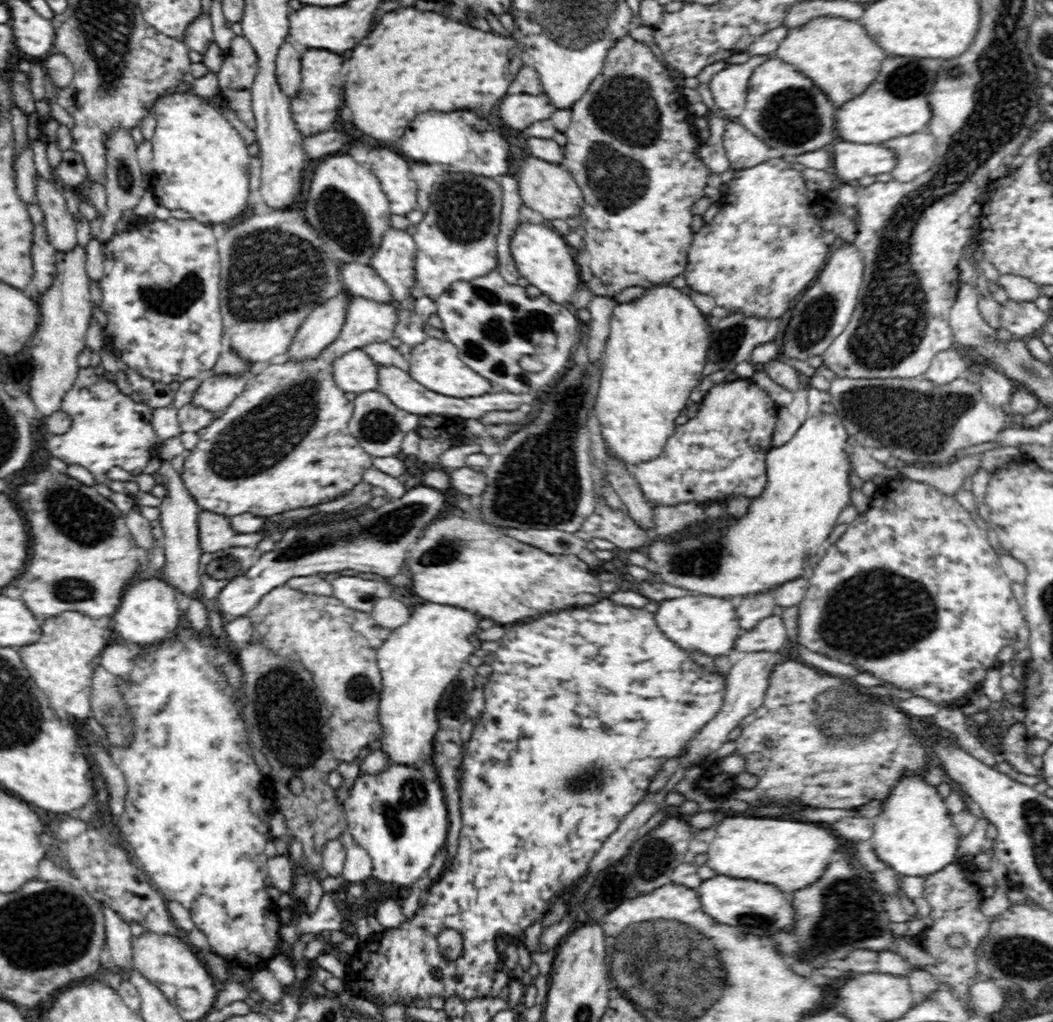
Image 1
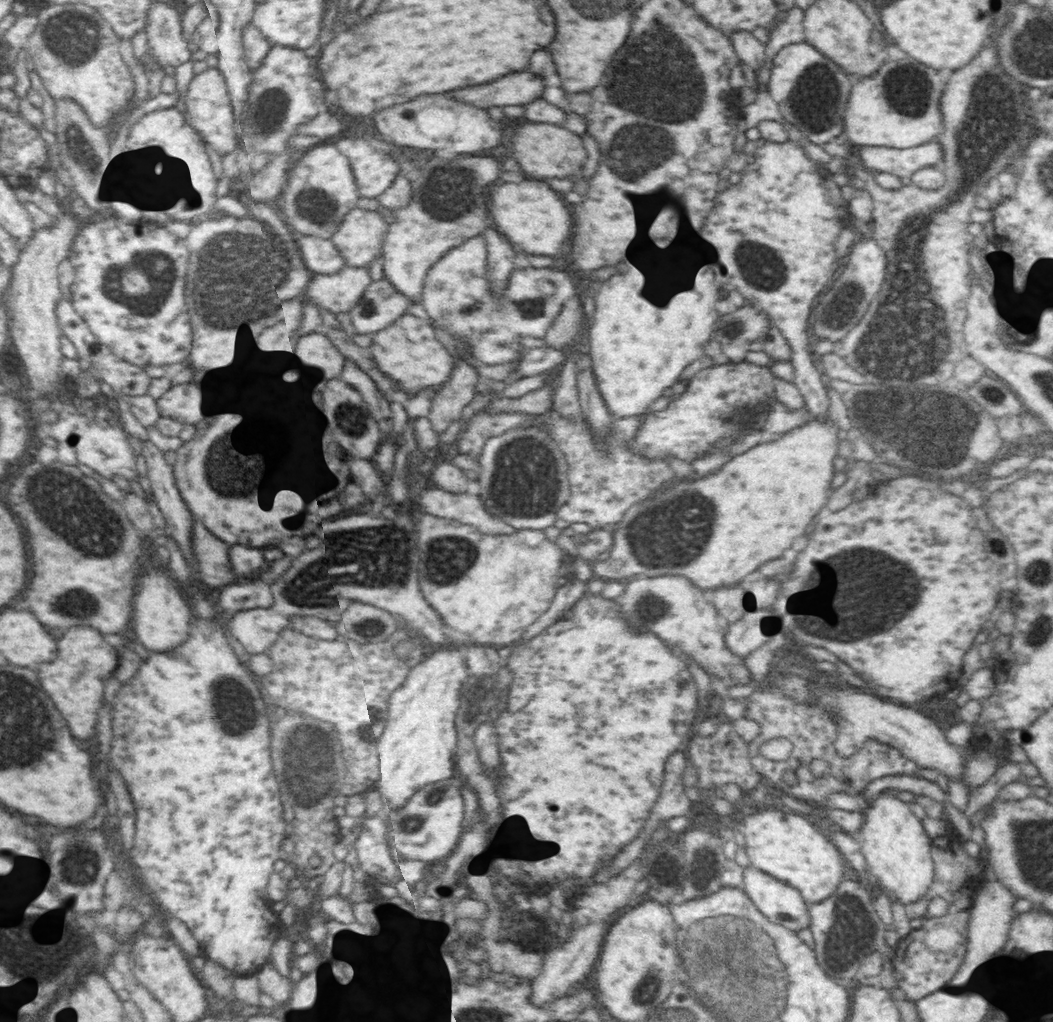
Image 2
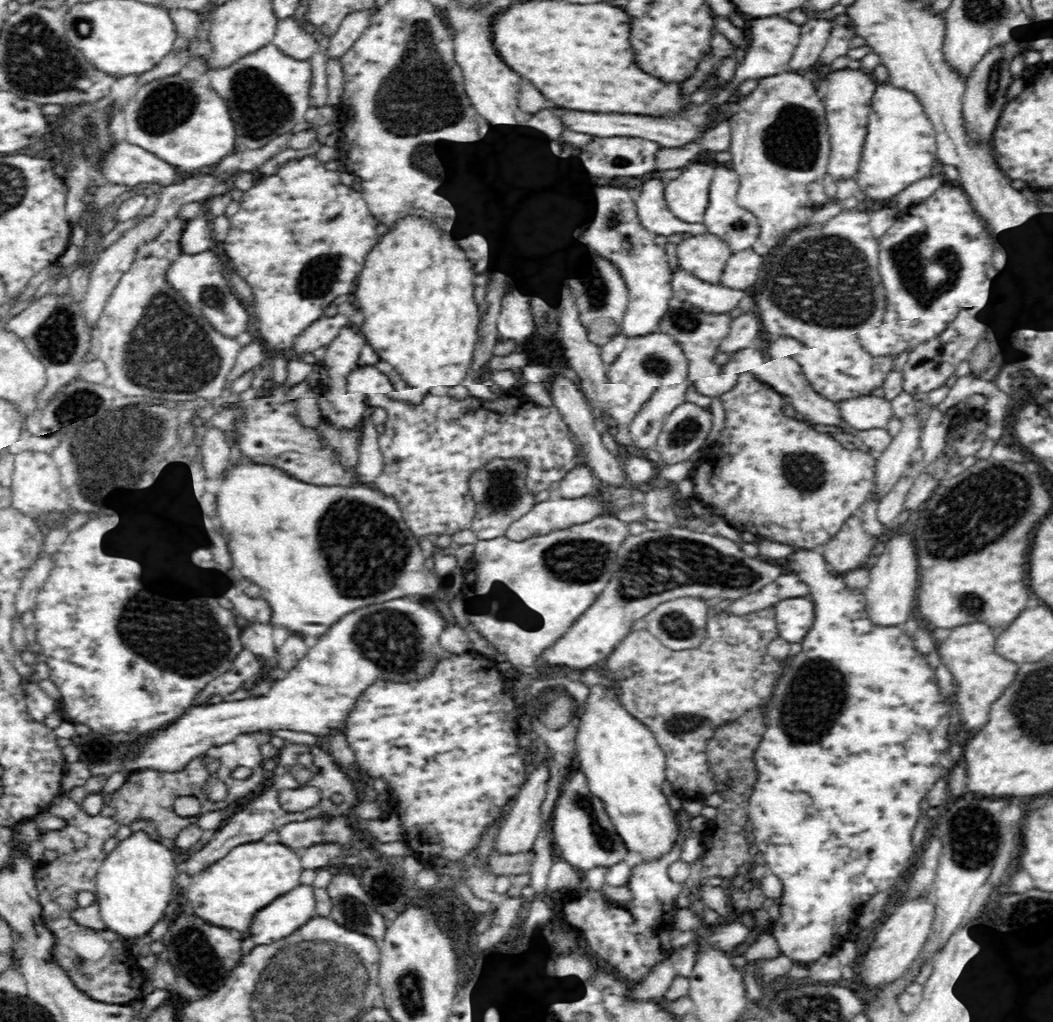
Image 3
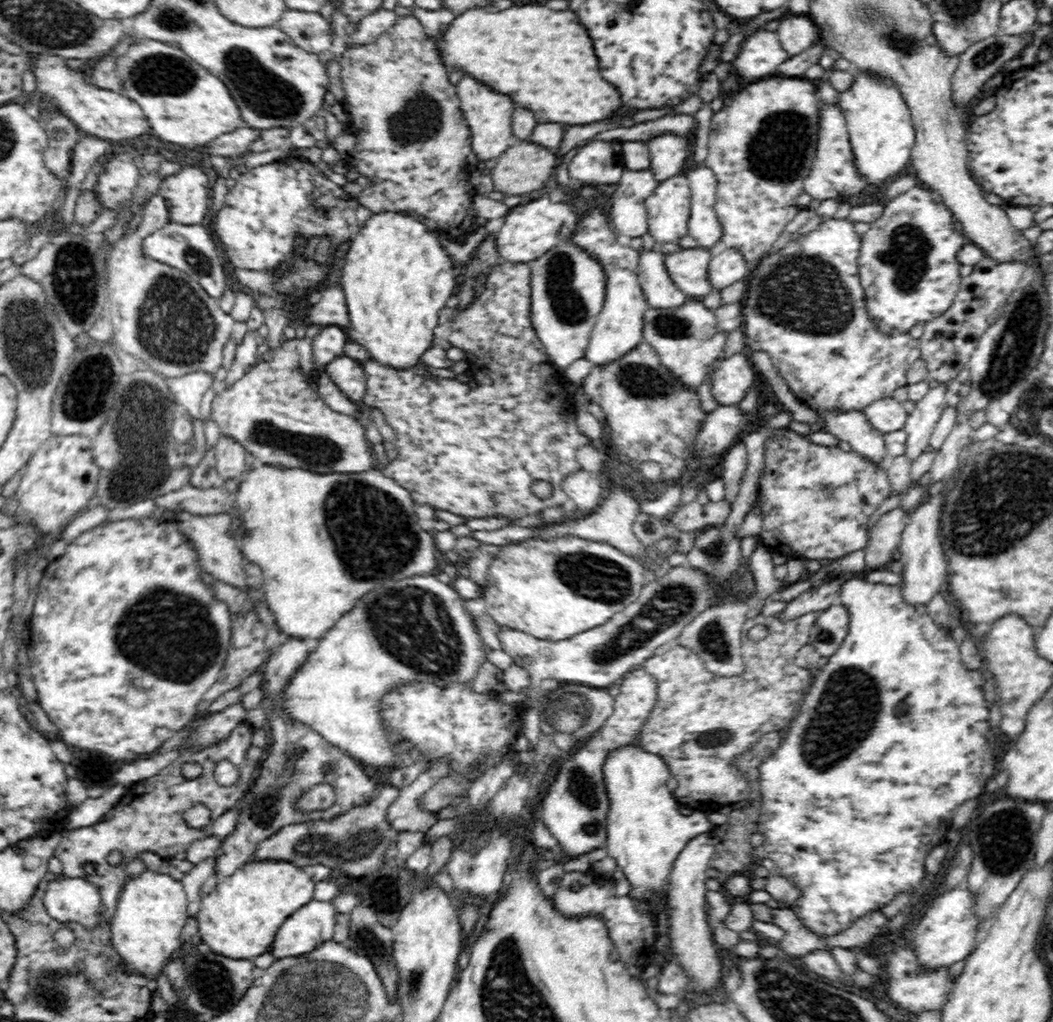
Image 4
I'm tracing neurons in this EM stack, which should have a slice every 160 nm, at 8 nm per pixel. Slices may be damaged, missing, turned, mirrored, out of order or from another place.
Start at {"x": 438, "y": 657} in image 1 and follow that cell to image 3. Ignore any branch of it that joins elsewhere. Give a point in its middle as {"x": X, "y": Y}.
{"x": 624, "y": 766}

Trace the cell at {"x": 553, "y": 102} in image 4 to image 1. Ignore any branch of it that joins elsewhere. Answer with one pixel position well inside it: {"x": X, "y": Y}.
{"x": 415, "y": 60}

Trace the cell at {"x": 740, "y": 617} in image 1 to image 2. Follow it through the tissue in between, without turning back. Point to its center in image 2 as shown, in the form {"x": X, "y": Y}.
{"x": 730, "y": 602}

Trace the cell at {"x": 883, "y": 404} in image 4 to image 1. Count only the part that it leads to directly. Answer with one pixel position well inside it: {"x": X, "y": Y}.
{"x": 216, "y": 394}

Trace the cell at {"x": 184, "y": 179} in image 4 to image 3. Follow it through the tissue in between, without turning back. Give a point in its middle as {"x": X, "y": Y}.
{"x": 194, "y": 238}

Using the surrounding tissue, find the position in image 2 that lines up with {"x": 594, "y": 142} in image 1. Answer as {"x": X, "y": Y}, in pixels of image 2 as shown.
{"x": 617, "y": 108}

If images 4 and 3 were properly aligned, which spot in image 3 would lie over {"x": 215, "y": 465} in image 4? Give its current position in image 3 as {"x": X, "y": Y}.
{"x": 201, "y": 487}

